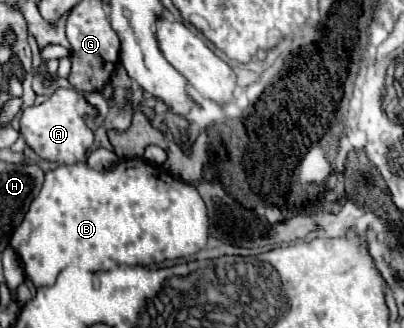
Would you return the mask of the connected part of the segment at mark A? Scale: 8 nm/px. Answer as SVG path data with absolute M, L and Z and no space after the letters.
M56 89L42 105L32 105L24 109L20 117L20 133L28 147L44 161L72 165L84 161L94 143L92 129L84 123L82 115L94 115L96 111L84 101L84 97L74 89Z

